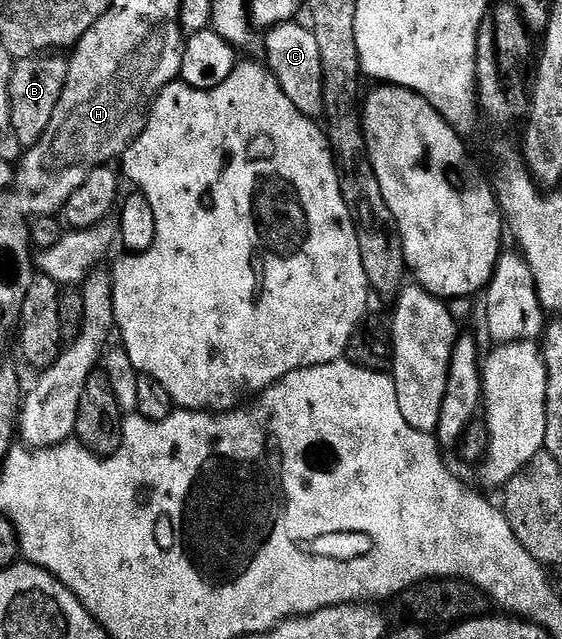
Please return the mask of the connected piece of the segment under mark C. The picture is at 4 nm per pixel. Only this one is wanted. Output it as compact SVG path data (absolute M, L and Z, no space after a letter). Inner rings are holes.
M297 23L278 24L277 27L270 28L264 33L265 57L263 60L279 82L283 94L291 98L293 105L305 116L317 118L325 111L325 83L319 42L315 42L312 27Z

